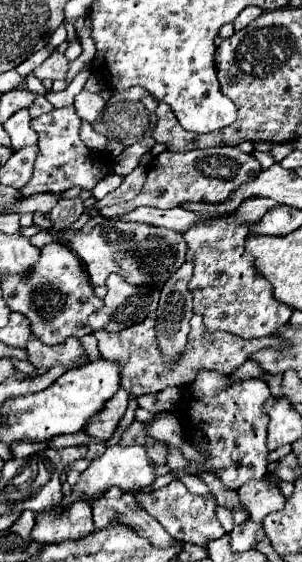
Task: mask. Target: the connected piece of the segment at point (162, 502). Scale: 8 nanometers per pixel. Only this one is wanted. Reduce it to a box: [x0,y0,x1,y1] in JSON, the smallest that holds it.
[134,480,224,546]

